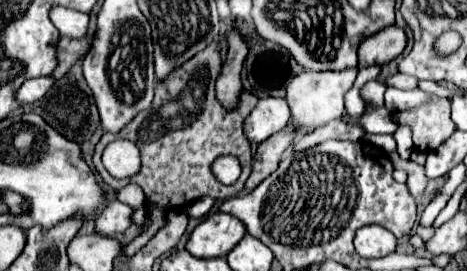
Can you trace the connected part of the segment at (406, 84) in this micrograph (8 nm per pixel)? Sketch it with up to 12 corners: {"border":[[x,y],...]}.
{"border":[[404,74],[386,78],[386,86],[400,90],[414,90],[418,80]]}

